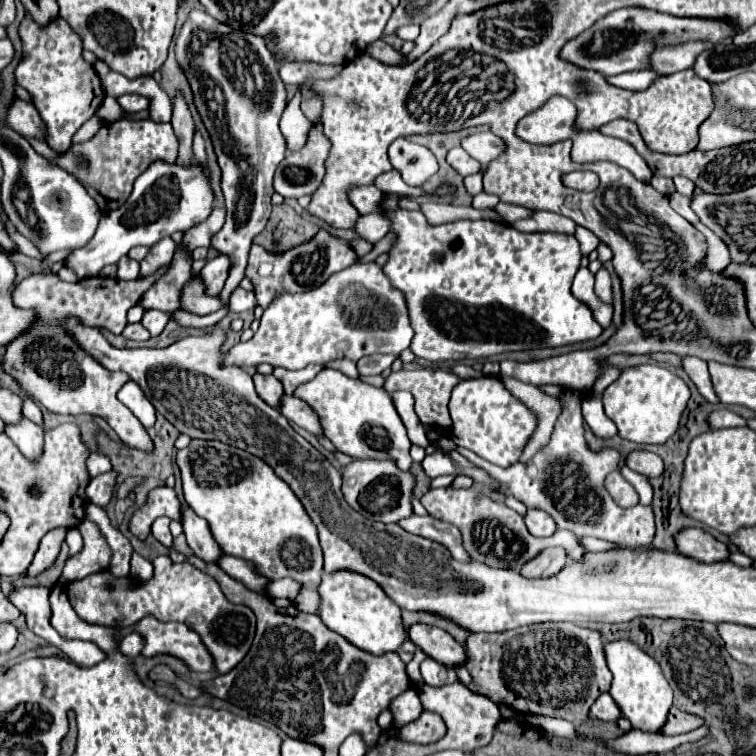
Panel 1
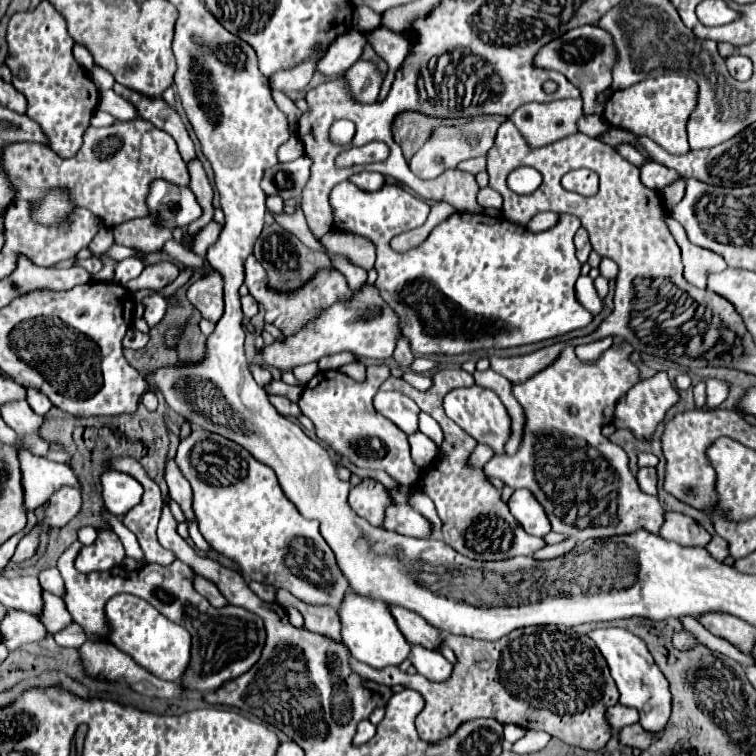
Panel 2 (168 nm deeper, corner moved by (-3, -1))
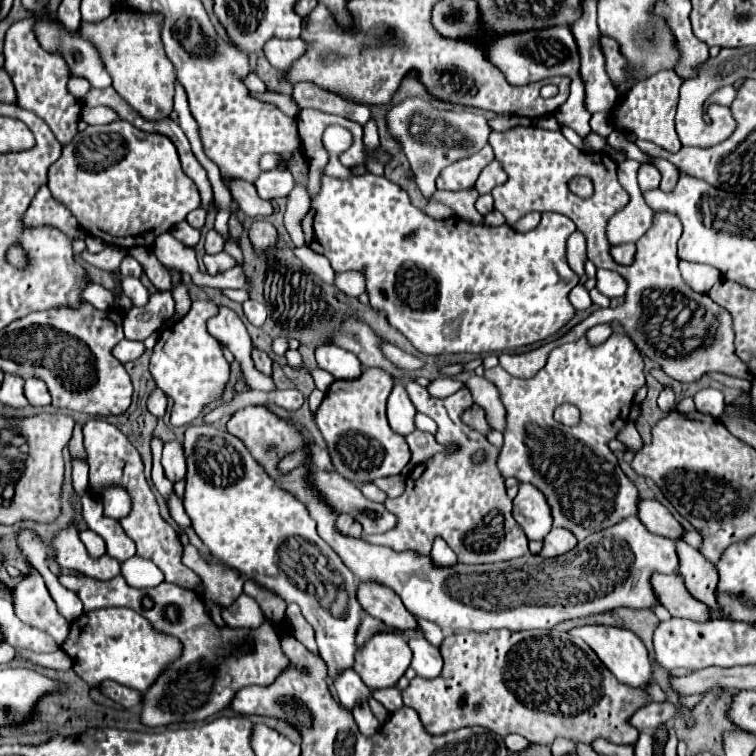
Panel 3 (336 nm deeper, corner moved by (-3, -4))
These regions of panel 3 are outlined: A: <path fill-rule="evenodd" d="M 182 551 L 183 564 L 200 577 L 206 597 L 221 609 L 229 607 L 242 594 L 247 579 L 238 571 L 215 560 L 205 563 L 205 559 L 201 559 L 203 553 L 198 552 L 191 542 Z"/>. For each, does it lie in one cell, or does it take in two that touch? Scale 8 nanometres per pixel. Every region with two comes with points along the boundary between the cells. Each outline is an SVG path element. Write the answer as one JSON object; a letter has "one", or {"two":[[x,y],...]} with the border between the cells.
{"A":"one"}

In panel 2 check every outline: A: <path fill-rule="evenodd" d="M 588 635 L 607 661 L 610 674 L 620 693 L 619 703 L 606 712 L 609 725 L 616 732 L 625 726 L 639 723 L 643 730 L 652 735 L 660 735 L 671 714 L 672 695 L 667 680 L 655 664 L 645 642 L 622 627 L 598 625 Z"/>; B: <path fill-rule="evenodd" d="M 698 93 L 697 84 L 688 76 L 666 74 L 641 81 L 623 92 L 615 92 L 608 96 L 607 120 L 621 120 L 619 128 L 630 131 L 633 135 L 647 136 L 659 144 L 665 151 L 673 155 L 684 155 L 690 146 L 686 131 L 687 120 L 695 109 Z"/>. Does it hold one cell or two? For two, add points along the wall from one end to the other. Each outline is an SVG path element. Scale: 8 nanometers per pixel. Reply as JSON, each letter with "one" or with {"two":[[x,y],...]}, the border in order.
{"A":{"two":[[619,703],[633,707],[638,712],[638,722]]},"B":"one"}

